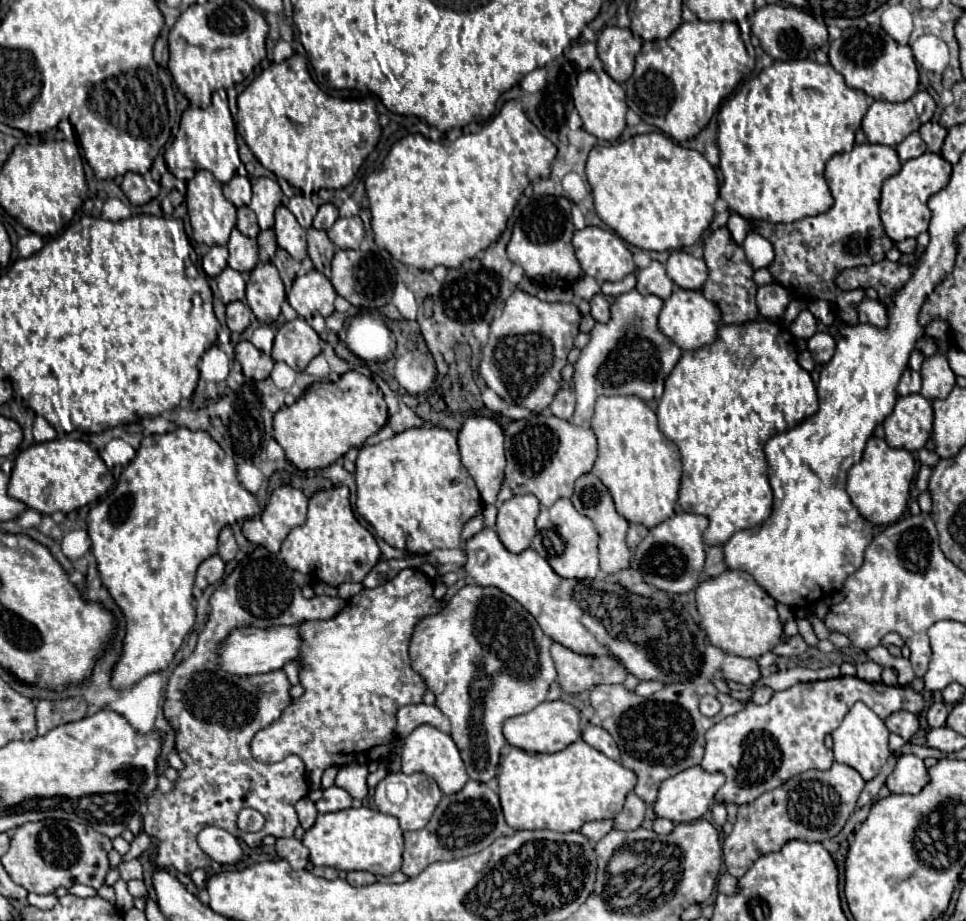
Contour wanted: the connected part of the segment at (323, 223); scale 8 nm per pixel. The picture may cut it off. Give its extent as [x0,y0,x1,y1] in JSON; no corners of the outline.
[314,204,338,230]

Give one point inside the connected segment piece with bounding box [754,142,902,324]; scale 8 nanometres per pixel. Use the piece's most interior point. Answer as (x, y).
(809, 252)

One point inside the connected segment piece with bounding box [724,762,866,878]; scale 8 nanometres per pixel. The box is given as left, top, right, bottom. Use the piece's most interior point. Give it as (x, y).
(813, 806)

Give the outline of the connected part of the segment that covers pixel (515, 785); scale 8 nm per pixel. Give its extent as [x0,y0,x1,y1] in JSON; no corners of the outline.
[498,740,636,832]

